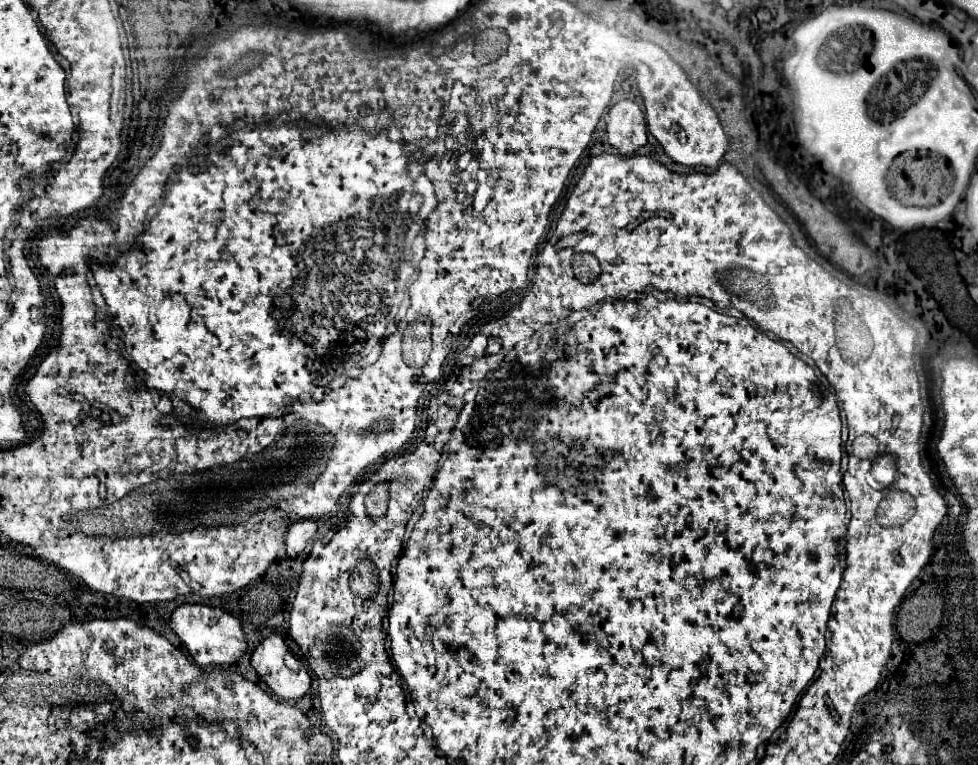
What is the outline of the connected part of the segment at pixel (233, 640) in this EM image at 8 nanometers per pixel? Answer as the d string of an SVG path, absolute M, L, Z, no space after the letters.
M184 604L174 610L172 630L180 636L180 640L186 644L188 652L196 660L198 666L228 666L236 664L248 650L248 642L242 630L242 622L224 612L222 608L210 608L210 606L200 606L200 604Z

